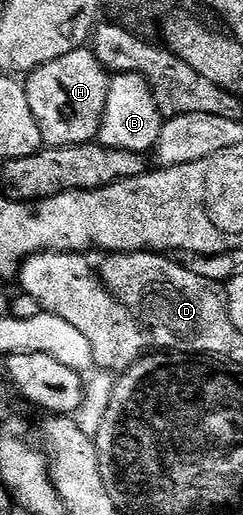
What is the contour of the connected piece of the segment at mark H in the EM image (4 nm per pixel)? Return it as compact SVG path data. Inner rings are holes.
M91 49L65 53L65 57L57 57L30 72L25 79L29 109L33 109L33 117L37 117L37 125L41 125L44 144L47 147L72 147L92 142L98 136L103 124L111 80L112 76L103 68L101 61L97 61L94 50Z

